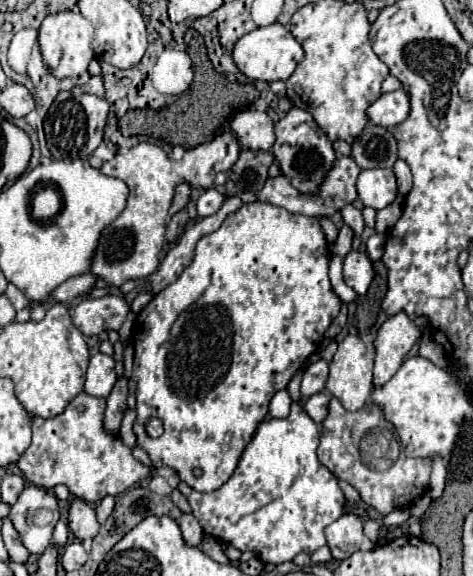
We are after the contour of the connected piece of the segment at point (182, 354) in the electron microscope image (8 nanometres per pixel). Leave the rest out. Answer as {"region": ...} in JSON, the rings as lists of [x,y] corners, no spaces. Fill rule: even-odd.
{"region":[[[267,202],[243,204],[225,218],[217,232],[197,242],[191,264],[173,284],[153,296],[137,314],[133,328],[133,376],[137,382],[135,434],[137,444],[149,454],[155,466],[173,468],[197,492],[215,492],[215,488],[221,488],[231,478],[243,448],[251,442],[257,426],[269,412],[269,400],[275,392],[287,388],[291,376],[317,350],[325,330],[339,314],[341,302],[327,278],[329,260],[329,246],[317,218],[291,214]],[[151,418],[163,420],[163,436],[151,438],[147,434],[147,422]],[[193,468],[201,468],[203,474],[195,478],[191,474]]]}

